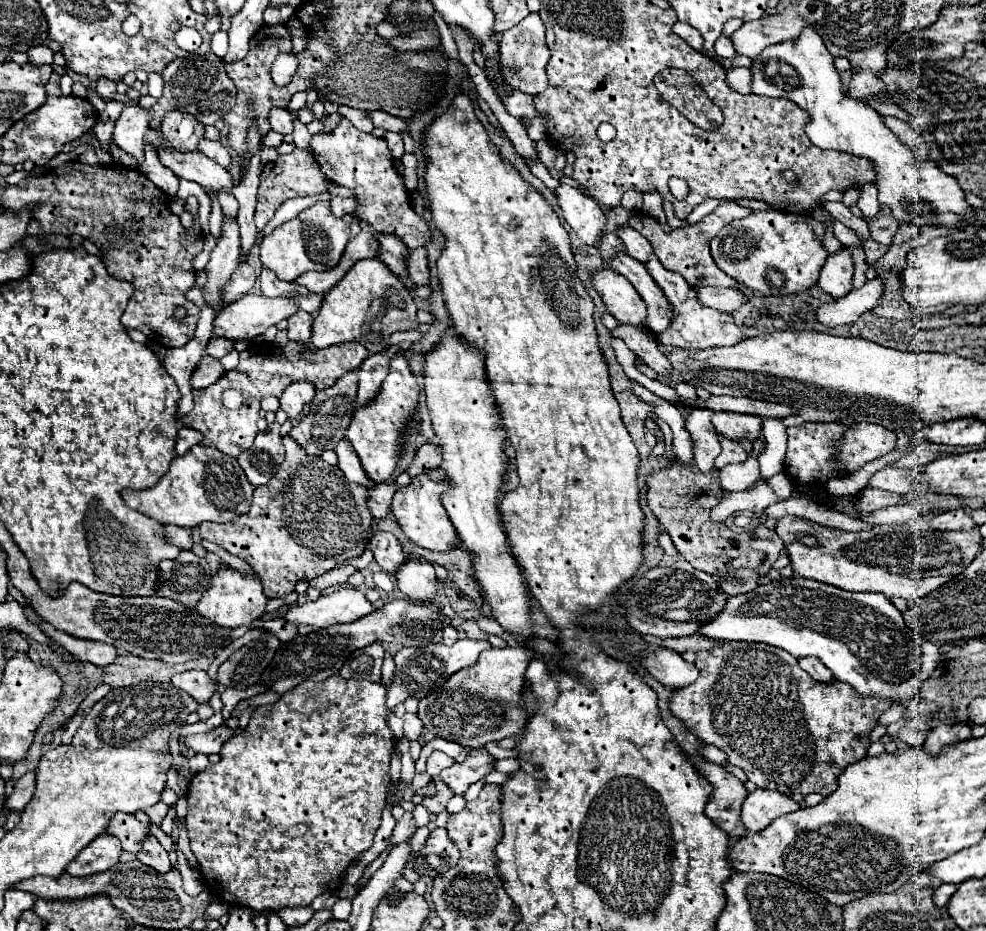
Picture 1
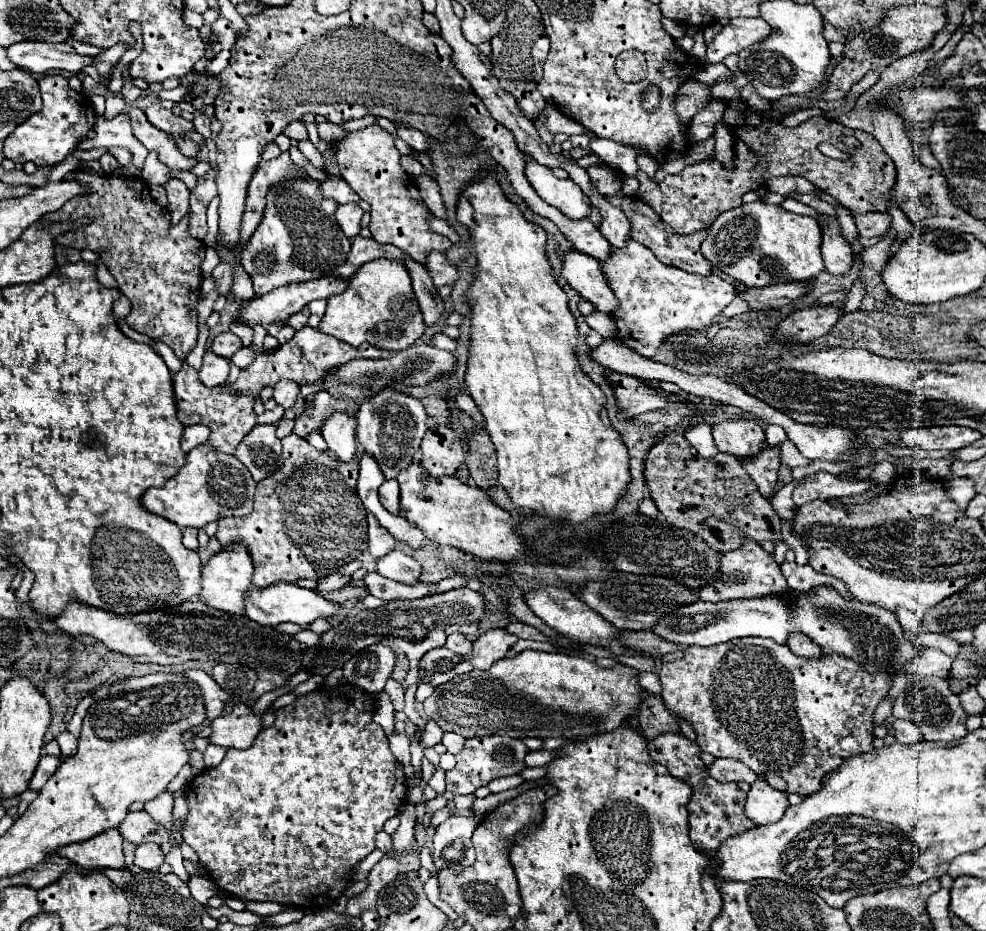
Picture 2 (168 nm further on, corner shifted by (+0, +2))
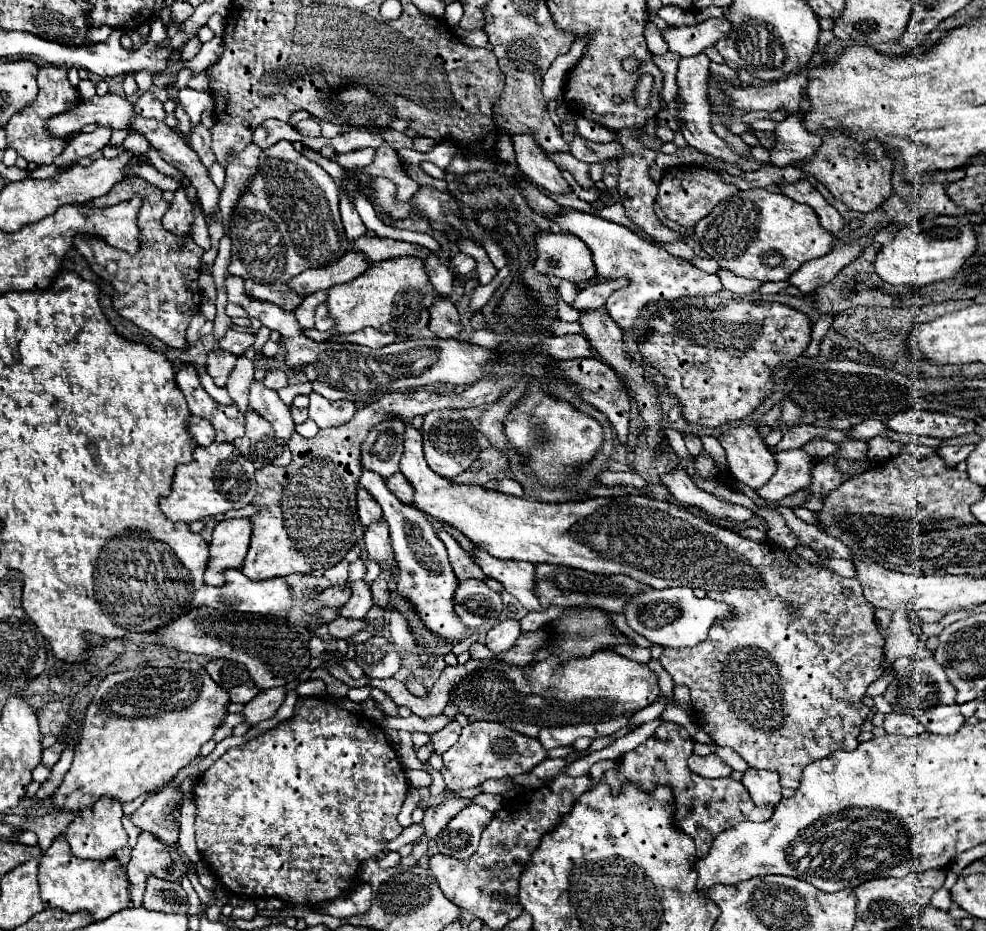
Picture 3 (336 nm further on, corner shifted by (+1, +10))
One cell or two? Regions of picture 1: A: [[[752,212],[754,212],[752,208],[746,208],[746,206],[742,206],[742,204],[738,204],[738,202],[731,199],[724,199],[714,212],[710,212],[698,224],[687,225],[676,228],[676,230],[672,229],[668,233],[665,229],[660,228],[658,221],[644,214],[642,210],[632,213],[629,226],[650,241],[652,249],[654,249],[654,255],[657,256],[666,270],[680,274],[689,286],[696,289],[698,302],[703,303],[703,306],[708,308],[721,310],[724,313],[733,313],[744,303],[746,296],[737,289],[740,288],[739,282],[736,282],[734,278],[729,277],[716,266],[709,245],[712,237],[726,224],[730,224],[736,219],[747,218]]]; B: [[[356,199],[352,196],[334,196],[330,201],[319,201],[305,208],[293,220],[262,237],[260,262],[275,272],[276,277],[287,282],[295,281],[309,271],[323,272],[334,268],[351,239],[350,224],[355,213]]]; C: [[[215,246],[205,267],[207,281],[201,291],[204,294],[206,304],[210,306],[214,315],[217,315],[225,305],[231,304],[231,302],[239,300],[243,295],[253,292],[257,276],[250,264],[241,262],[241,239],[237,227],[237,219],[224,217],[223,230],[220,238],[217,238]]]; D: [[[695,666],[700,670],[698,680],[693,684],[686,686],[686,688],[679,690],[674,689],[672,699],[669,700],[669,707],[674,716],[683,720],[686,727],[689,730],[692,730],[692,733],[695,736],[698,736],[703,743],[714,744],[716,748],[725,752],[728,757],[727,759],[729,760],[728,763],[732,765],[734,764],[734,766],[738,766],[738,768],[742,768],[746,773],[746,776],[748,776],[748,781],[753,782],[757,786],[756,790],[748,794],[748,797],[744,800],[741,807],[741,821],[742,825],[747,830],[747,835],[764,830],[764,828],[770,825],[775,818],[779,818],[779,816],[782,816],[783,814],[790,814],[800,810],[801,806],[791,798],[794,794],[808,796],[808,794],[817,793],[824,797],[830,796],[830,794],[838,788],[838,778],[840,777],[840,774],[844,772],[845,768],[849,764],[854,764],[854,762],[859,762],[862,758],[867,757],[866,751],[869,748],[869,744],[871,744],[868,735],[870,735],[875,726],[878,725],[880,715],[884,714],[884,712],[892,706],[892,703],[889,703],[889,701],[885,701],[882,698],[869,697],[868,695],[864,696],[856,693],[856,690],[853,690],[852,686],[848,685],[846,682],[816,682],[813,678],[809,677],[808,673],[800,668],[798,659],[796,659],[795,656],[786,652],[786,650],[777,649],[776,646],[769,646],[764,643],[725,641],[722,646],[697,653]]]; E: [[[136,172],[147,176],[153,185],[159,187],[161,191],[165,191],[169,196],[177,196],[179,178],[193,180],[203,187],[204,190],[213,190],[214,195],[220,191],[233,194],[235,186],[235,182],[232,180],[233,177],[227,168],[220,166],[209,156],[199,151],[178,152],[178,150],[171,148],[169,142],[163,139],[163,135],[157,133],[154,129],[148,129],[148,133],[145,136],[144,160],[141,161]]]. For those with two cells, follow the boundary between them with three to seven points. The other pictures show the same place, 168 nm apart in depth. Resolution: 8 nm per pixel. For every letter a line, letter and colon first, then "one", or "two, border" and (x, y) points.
A: two, border (696, 289), (701, 286), (734, 287), (736, 289)
B: two, border (329, 201), (330, 211), (334, 215), (342, 216), (346, 213), (351, 215)
C: two, border (241, 262), (221, 290), (221, 298), (224, 305)
D: two, border (757, 787), (775, 789), (780, 793), (790, 796)
E: two, border (145, 144), (150, 143), (156, 149), (159, 159), (179, 177)

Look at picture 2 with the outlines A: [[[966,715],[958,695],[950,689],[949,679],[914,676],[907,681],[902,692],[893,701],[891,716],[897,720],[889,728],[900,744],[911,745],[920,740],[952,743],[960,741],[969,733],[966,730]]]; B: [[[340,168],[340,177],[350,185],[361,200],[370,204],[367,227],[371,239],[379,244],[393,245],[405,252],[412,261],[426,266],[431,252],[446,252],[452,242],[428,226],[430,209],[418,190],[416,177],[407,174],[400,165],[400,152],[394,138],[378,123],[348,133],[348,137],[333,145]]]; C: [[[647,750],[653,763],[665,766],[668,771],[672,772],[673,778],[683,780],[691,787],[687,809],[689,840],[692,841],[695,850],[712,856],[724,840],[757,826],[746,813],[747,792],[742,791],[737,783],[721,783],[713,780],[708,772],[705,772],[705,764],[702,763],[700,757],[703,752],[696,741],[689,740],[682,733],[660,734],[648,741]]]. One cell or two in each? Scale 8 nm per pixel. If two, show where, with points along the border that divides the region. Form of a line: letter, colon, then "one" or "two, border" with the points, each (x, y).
A: two, border (897, 719), (908, 718), (919, 730), (923, 739)
B: one
C: one

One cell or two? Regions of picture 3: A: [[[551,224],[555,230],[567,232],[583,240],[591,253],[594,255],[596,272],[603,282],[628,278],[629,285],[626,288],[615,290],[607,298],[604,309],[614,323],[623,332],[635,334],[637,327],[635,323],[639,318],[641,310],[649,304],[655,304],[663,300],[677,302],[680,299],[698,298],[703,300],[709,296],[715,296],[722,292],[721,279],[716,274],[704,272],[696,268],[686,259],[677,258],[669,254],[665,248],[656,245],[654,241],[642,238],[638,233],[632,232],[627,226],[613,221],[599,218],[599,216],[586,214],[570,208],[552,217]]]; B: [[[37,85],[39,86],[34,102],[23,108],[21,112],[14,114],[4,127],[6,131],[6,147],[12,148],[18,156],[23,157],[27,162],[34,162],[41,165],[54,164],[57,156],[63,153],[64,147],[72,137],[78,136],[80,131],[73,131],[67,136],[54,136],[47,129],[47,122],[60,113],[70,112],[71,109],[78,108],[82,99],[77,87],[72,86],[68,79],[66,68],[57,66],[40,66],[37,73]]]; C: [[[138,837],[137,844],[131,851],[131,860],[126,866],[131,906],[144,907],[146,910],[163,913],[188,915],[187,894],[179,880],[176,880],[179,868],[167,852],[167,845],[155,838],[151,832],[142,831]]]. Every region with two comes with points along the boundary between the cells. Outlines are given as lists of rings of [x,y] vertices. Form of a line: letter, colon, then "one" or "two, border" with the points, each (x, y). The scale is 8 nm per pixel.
A: one
B: one
C: two, border (175, 880), (159, 878), (151, 874), (145, 880), (141, 899), (142, 906)

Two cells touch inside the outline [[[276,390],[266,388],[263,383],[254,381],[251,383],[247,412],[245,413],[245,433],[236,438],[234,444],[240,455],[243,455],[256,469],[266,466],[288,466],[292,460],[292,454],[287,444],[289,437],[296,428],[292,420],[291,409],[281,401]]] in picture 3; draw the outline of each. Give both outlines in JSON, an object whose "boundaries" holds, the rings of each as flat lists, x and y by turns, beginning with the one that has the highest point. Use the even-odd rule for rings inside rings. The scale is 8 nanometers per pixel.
{"boundaries":[[[254,381,250,386,248,406,271,424,278,438,288,441,296,428,291,416,292,407,284,404,277,393,263,383]],[[249,407,244,417,245,433,232,442,240,455,253,463,256,469,270,465,288,466,292,454,287,441,278,438,271,424,258,416,253,408]]]}

